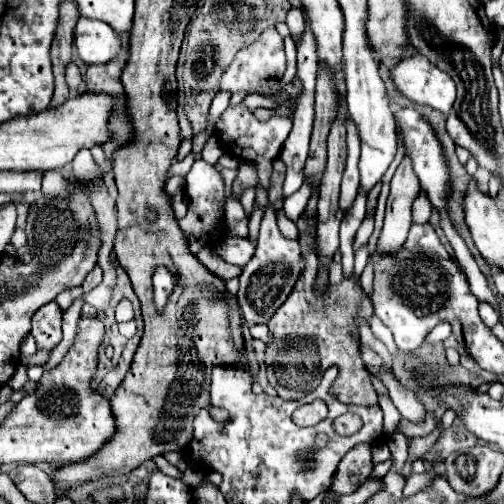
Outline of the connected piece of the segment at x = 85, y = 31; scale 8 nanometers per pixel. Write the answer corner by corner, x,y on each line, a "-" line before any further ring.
79,18
75,46
85,64
107,64
121,50
121,34
101,20

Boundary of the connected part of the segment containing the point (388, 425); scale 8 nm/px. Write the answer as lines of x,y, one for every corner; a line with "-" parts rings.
379,394
379,406
381,406
383,414
385,414
385,432
387,432
387,438
389,438
389,436
395,434
397,422
401,420
401,414
399,414
399,410
393,406
393,402
391,402
389,398
385,398
383,394

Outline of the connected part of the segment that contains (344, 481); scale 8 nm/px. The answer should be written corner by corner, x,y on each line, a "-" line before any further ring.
359,444
351,452
345,454
345,458
339,462
337,474
333,478
331,490
335,494
353,494
357,490
359,482
365,482
369,478
369,472
373,468
371,462
371,444

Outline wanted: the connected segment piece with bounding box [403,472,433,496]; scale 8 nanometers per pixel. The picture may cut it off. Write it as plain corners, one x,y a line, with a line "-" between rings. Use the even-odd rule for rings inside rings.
423,472
423,474
411,474
411,476
405,480
403,494
405,494
405,496
413,496
415,492
423,490
425,484
431,482
431,478
433,478
433,476
429,476
429,474
425,474
425,472

